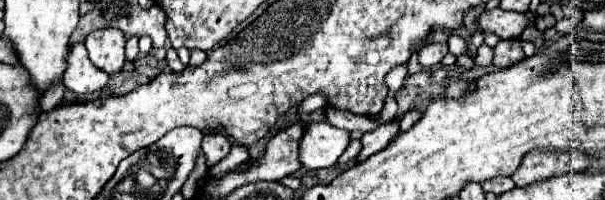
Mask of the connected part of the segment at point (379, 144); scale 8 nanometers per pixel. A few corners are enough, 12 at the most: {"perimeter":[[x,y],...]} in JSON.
{"perimeter":[[397,122],[363,134],[355,162],[381,152],[395,134]]}

